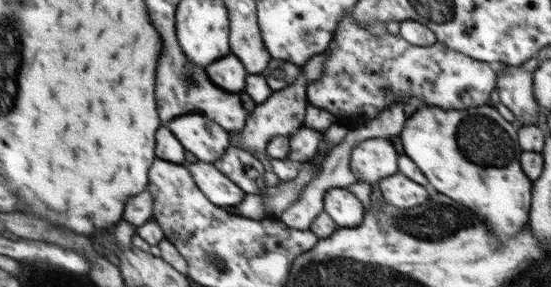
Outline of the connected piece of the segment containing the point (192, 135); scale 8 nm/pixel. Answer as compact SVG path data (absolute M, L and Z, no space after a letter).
M201 115L179 117L179 121L169 123L169 129L201 161L213 163L231 146L229 132Z

